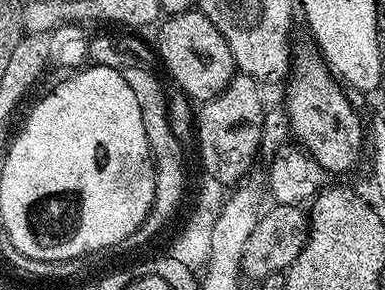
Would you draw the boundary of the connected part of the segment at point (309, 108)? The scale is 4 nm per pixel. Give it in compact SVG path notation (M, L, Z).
M321 56L302 57L293 62L288 74L290 86L286 89L286 117L290 120L290 129L299 146L314 157L315 163L319 164L327 174L346 173L358 161L362 153L362 141L364 145L364 121L358 118L352 102L346 98L347 90L343 88L337 77L334 76L329 65Z

